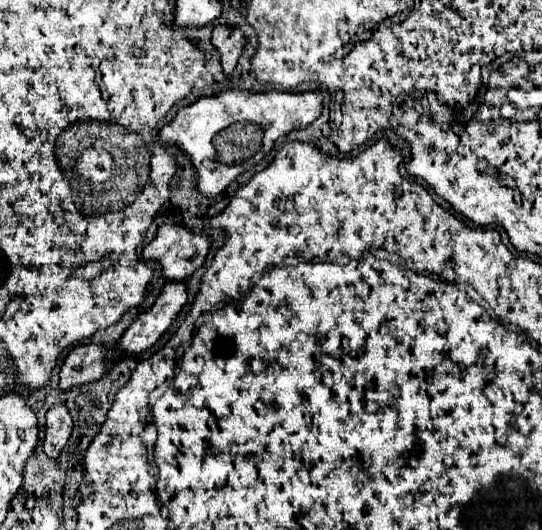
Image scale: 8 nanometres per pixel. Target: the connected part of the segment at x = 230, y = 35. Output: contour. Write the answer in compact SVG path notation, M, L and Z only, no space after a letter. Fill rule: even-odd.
M218 24L212 30L212 46L220 52L220 64L224 76L230 76L244 46L246 38L240 32L238 26L228 26L228 24Z

